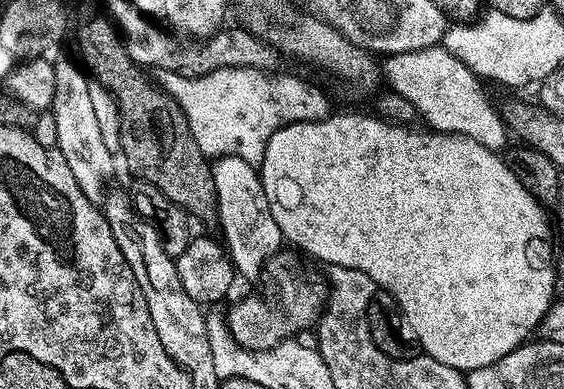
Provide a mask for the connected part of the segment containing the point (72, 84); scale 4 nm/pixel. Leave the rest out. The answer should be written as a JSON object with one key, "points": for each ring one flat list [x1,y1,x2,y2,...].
{"points":[[55,59,53,61,56,90,52,113,54,112,54,132,58,135,56,147,64,160,68,162,68,170,72,170,72,176,76,178,76,182,84,190,86,196,98,202,103,199,107,191,106,179,114,168,114,160,110,157,113,156,112,149,104,146,99,121,92,107,91,77,77,63,75,64,70,60]]}

